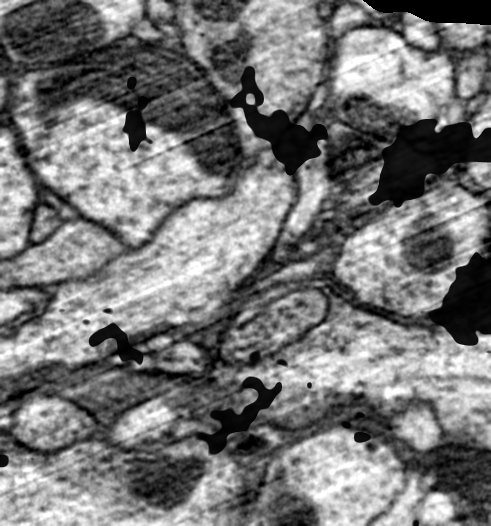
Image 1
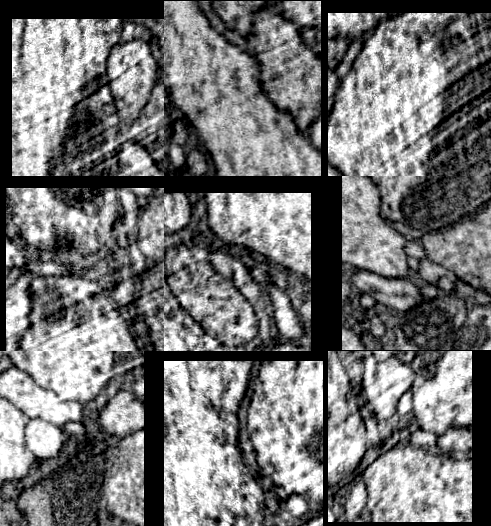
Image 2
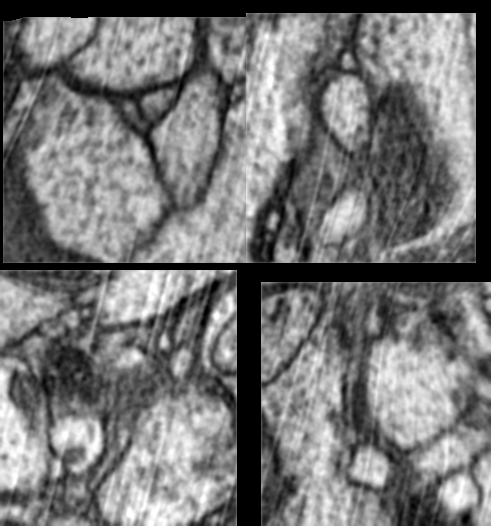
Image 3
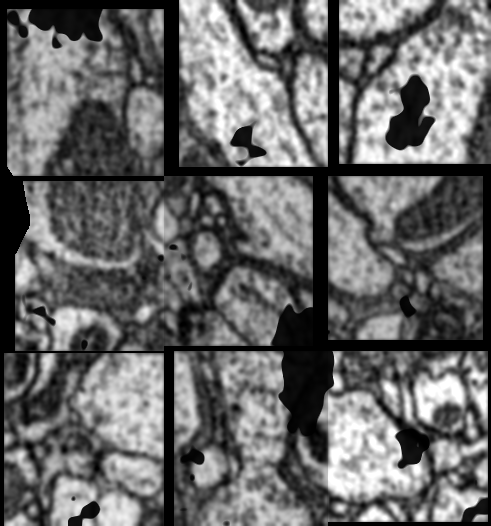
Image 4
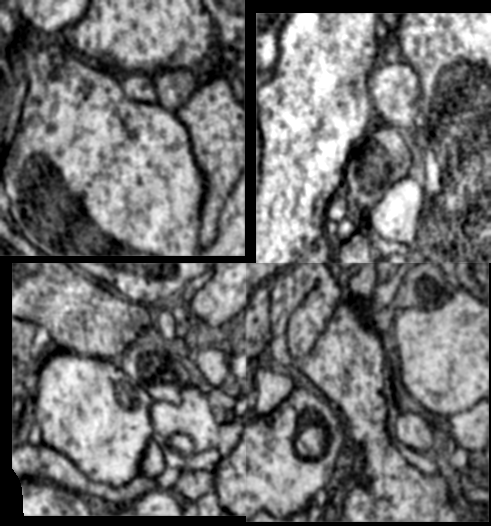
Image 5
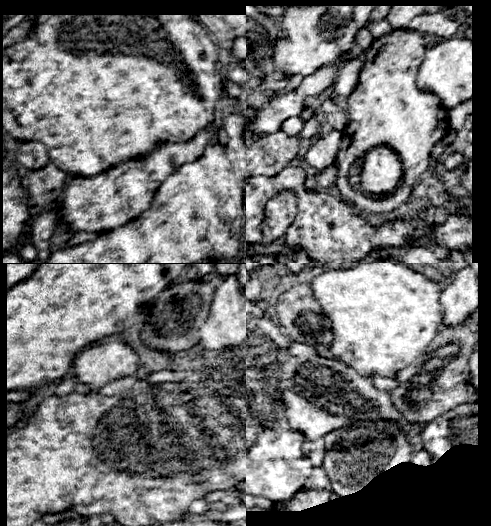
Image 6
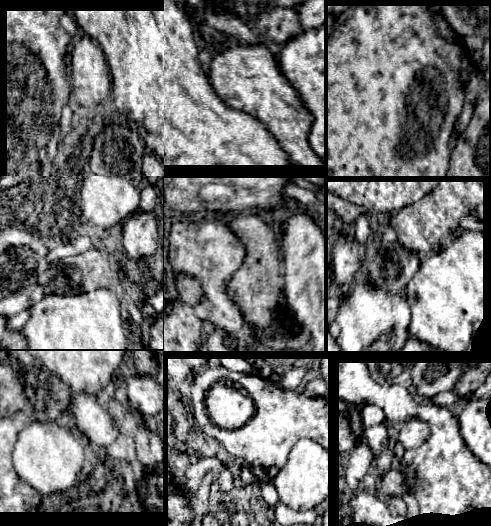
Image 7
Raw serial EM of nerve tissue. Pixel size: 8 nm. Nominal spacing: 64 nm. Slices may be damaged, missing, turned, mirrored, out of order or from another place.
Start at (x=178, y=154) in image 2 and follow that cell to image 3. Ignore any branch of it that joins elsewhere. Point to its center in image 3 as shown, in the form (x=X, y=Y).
(x=288, y=225)

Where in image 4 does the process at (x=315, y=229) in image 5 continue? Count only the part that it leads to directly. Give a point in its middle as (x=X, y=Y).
(x=238, y=104)

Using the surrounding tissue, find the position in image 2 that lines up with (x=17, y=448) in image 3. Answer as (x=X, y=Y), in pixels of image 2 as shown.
(x=446, y=380)

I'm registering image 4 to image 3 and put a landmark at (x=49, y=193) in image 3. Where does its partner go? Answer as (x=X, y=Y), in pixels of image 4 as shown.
(x=454, y=123)

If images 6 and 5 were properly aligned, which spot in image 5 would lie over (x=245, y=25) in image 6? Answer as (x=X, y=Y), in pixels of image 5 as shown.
(x=123, y=339)

